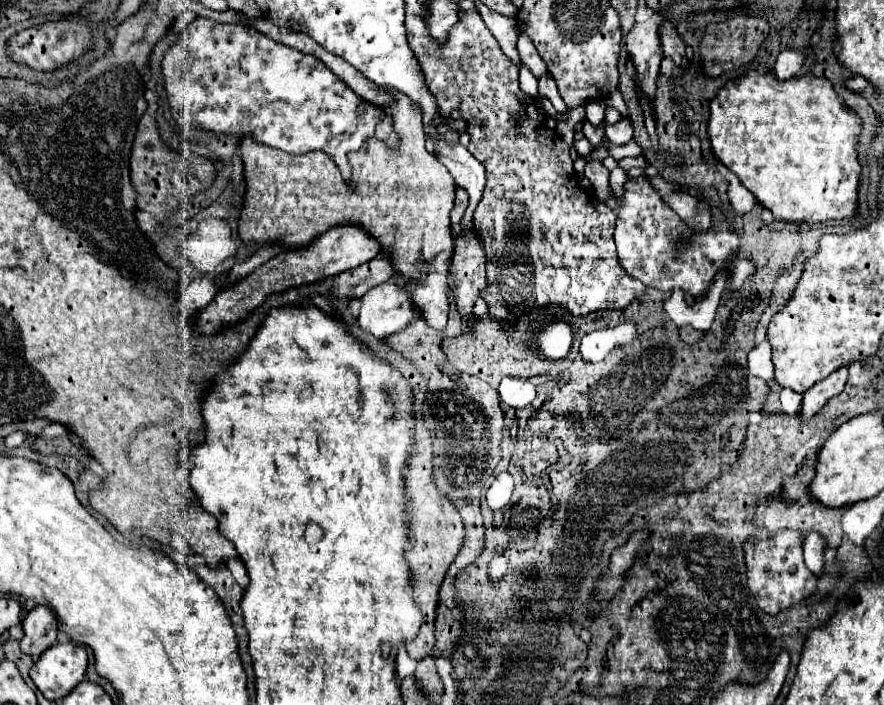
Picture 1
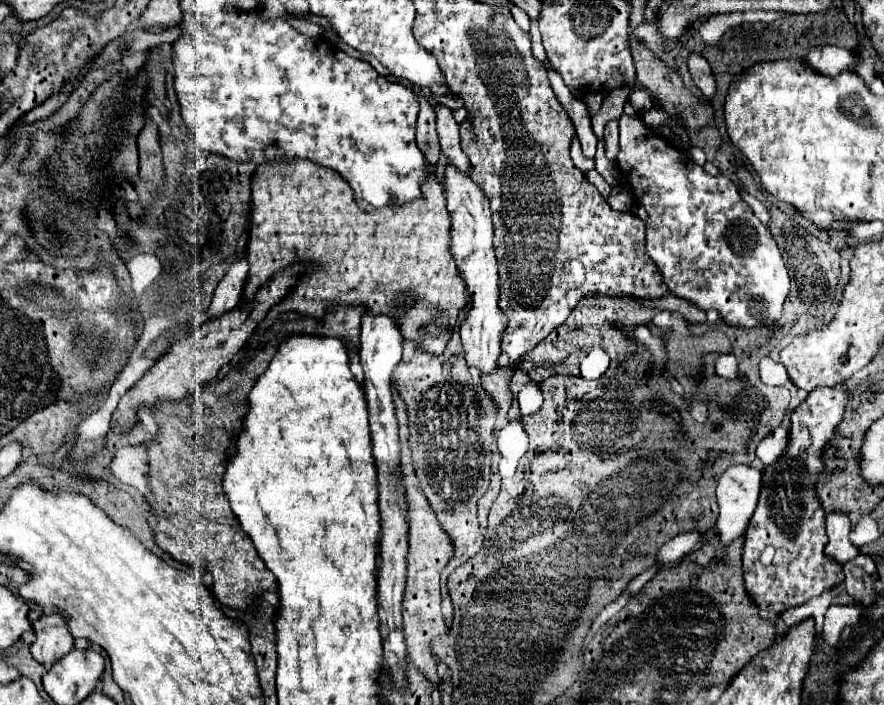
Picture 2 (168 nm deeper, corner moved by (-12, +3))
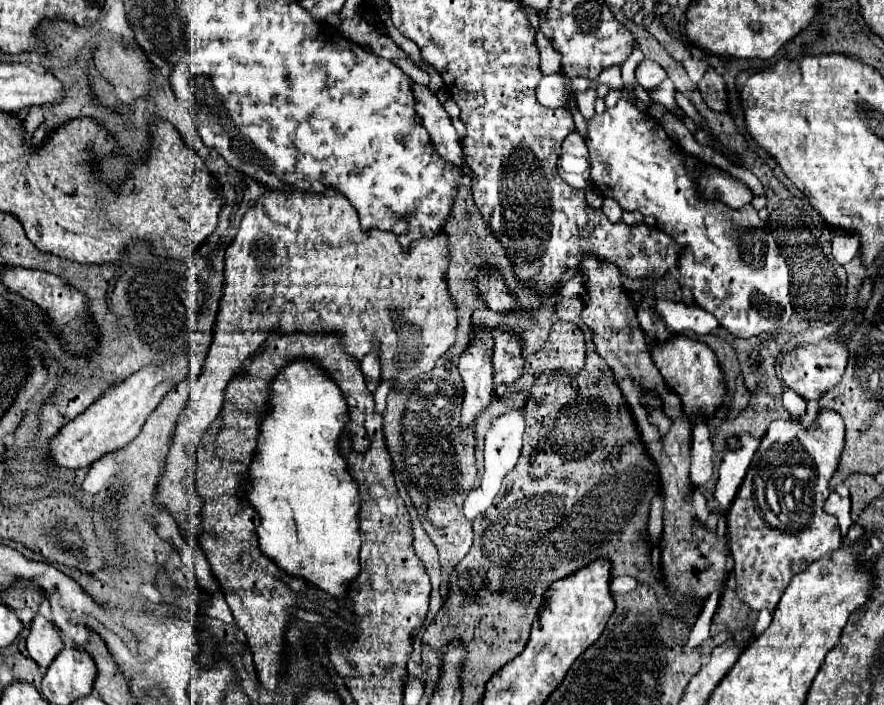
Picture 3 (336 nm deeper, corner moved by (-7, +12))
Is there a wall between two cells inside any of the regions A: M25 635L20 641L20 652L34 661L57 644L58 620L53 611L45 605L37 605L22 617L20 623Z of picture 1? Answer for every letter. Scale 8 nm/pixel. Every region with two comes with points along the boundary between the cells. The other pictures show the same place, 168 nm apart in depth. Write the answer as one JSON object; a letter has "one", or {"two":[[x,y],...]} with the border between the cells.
{"A":"one"}

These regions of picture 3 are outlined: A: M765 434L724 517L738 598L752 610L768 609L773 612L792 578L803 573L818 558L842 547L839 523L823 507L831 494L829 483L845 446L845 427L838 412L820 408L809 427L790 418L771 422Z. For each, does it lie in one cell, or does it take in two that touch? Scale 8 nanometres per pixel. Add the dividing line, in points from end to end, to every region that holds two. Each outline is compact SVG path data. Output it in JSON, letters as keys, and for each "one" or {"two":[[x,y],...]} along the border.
{"A":"one"}

